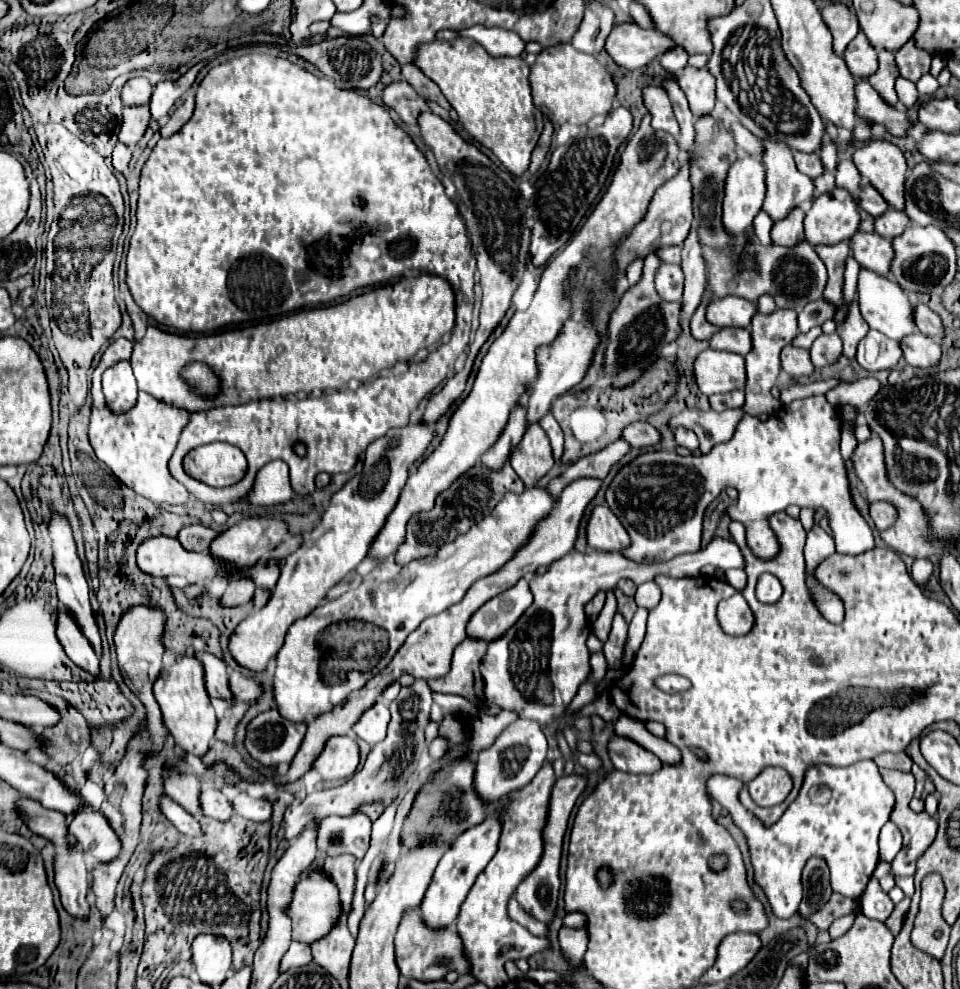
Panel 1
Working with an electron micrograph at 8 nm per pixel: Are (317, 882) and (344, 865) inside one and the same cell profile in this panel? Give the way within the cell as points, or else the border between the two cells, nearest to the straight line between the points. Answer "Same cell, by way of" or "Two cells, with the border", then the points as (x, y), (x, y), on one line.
Two cells, with the border (323, 871), (338, 887), (342, 908)

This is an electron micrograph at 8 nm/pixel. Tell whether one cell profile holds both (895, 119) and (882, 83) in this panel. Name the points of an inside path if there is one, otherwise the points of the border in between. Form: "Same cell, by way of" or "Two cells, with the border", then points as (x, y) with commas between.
Two cells, with the border (867, 79), (871, 87), (880, 96), (883, 96), (883, 101), (888, 102), (892, 106), (899, 106)

